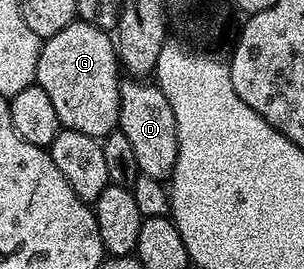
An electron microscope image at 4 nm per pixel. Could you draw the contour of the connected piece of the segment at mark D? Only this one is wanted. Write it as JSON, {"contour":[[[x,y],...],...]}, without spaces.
{"contour":[[[142,78],[123,79],[119,83],[118,93],[120,94],[118,128],[128,137],[132,145],[139,173],[161,180],[167,179],[173,172],[178,157],[176,114],[172,114],[172,106],[168,106],[168,98],[164,98],[157,83],[147,82]]]}

